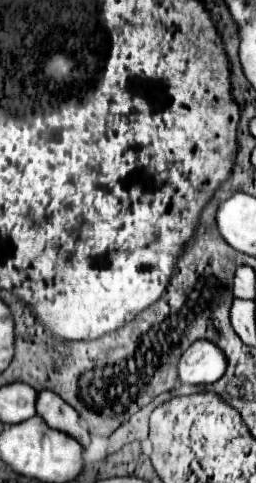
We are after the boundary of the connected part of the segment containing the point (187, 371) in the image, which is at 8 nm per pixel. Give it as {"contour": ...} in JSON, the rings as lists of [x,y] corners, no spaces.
{"contour":[[[199,340],[185,350],[177,370],[181,382],[213,384],[225,374],[227,358],[223,350],[219,350],[219,346],[215,346],[211,340]]]}

